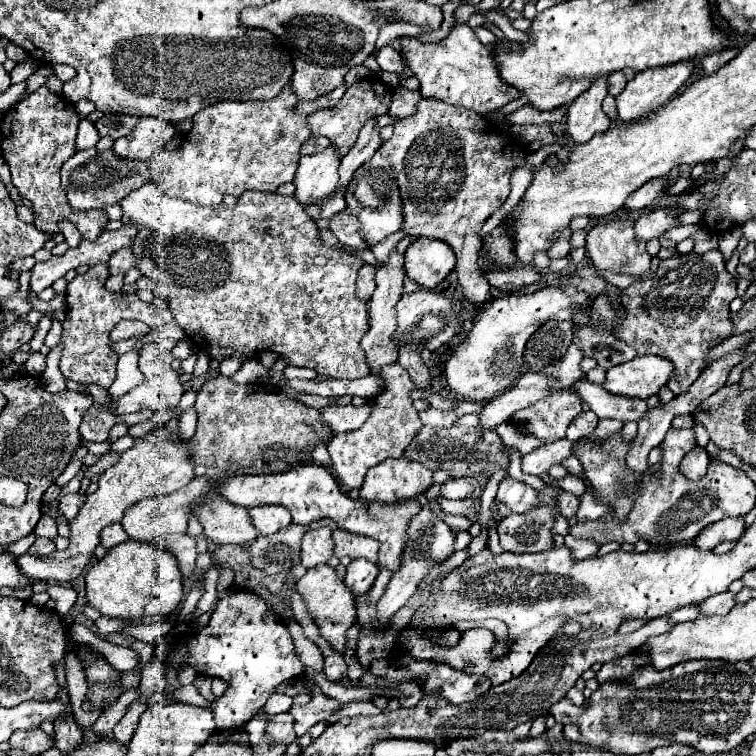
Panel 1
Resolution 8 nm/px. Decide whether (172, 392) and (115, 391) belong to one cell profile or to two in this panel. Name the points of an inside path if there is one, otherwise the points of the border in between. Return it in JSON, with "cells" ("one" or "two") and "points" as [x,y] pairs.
{"cells":"two","points":[[110,398],[122,397],[132,388],[142,384],[144,374],[142,374],[138,366],[138,352],[144,344],[152,342]]}

